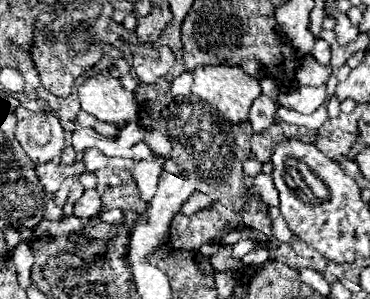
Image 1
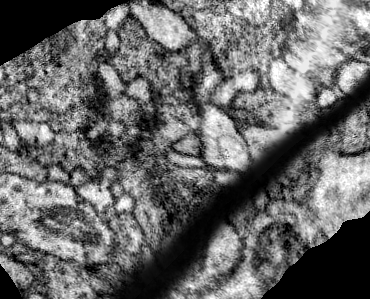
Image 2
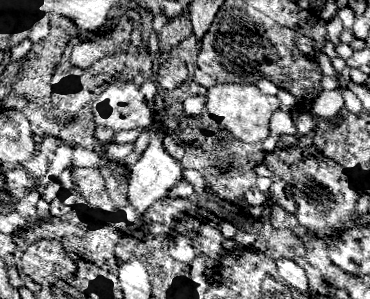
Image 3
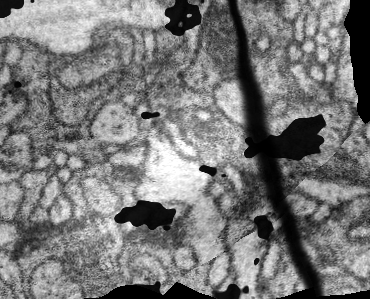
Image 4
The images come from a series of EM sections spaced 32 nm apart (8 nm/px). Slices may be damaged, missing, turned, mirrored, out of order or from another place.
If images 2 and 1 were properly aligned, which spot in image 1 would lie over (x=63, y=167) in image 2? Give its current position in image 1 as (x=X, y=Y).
(x=275, y=230)

